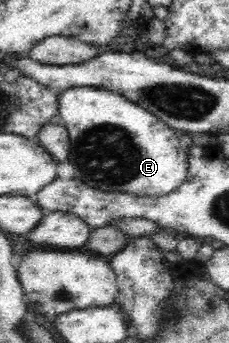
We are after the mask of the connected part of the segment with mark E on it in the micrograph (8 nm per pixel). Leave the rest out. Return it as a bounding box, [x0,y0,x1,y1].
[58,87,189,198]

